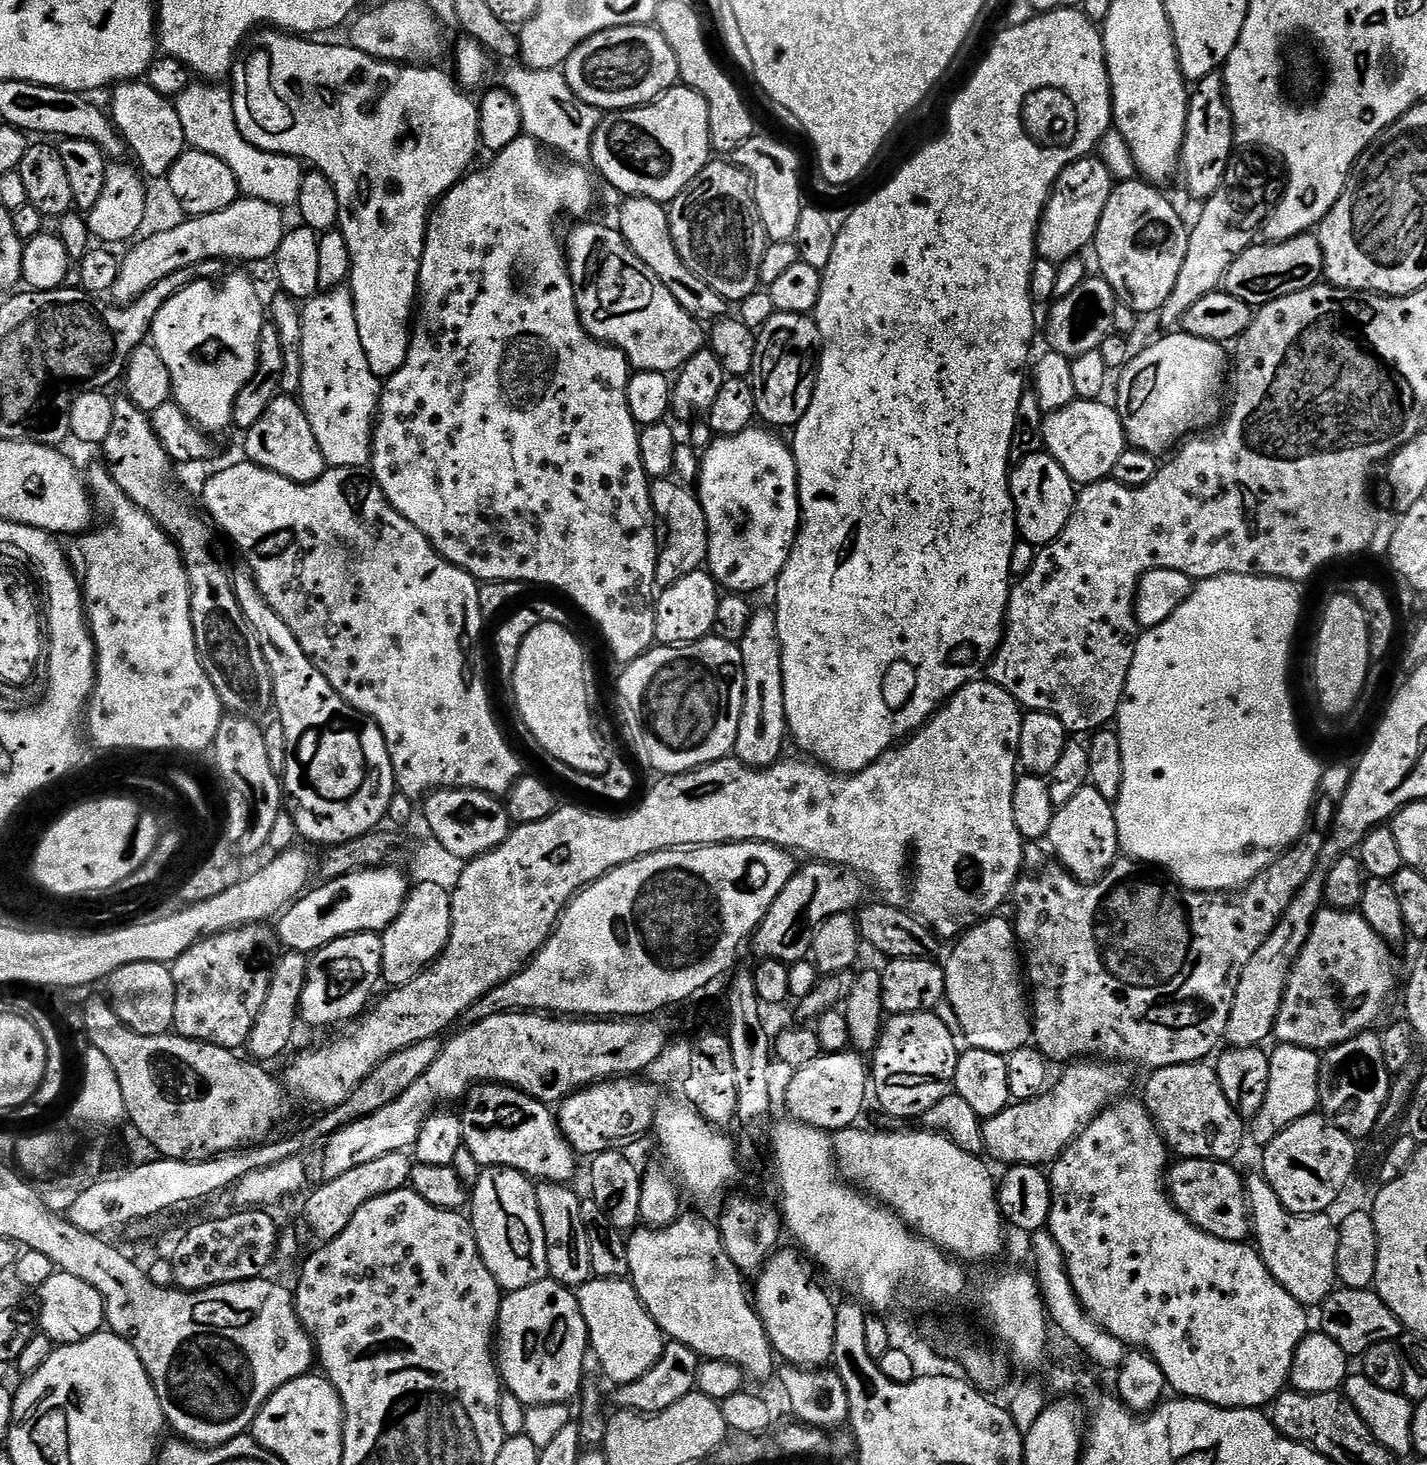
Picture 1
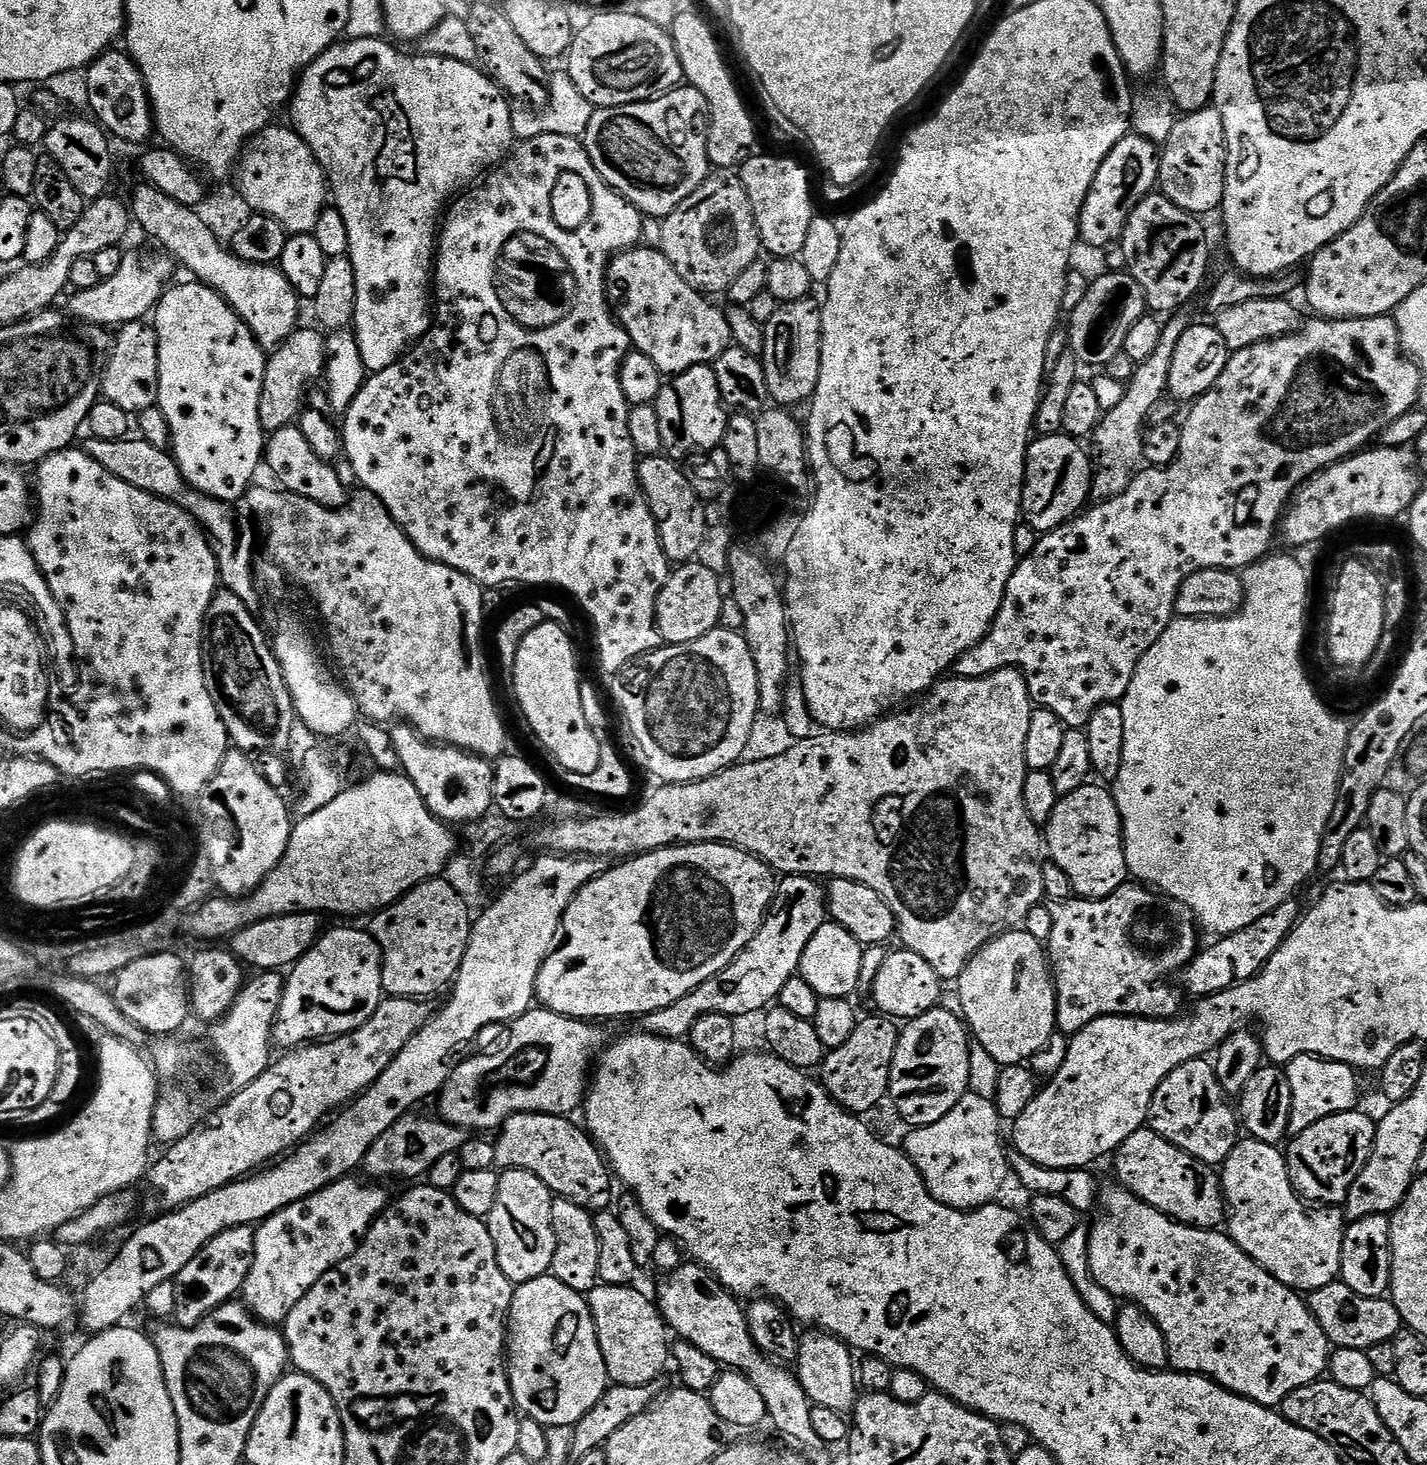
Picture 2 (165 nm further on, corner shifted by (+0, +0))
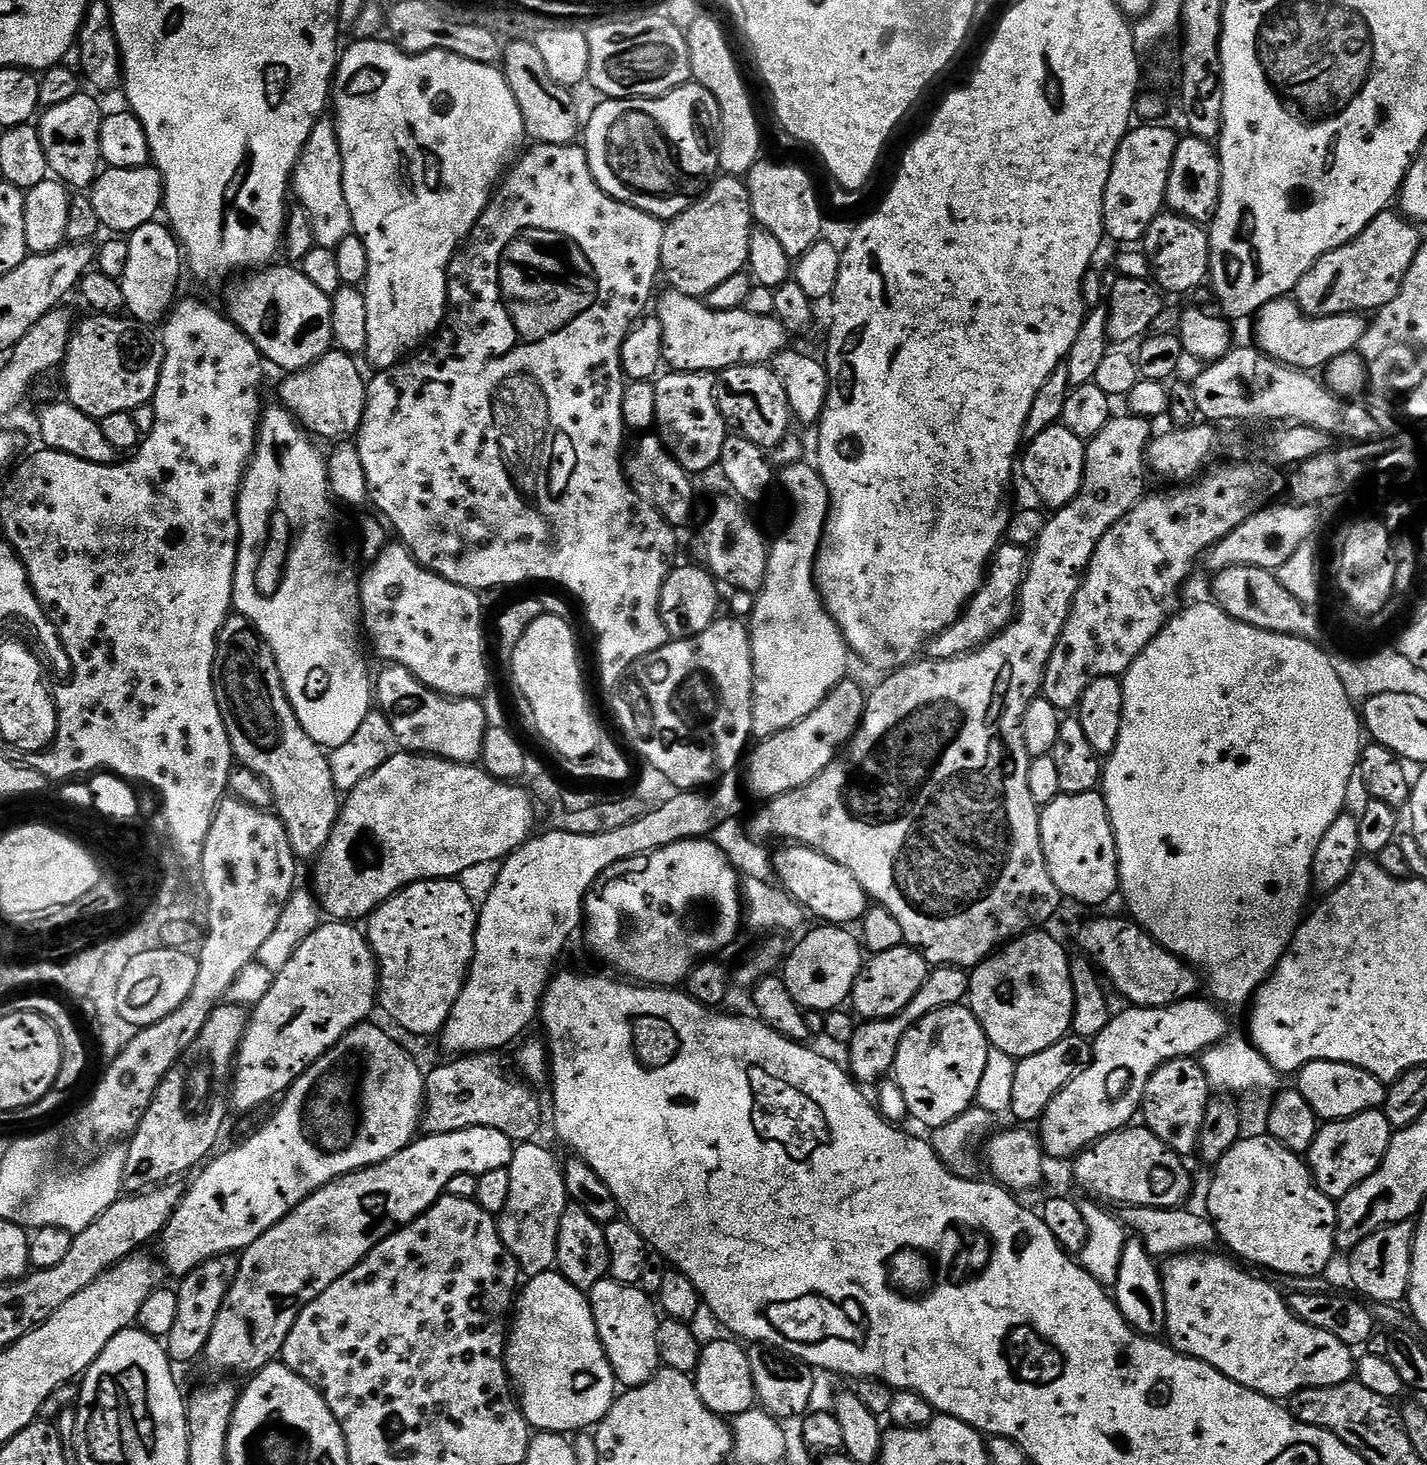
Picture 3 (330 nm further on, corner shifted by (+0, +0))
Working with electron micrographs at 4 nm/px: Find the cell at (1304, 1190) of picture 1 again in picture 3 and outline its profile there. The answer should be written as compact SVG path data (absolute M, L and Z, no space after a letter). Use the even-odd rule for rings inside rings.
M1383 1110L1359 1112L1345 1120L1325 1123L1317 1131L1310 1150L1306 1153L1306 1163L1312 1171L1312 1182L1317 1190L1326 1194L1333 1202L1339 1202L1343 1196L1350 1194L1382 1162L1386 1150L1392 1141L1393 1128L1386 1122Z

